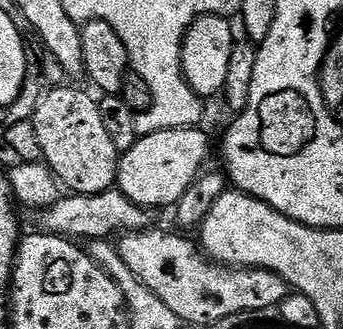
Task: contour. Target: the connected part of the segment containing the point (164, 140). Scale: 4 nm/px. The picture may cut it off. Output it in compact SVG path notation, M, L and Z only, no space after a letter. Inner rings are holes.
M200 127L167 129L154 131L145 137L137 136L134 147L120 154L116 185L135 205L143 208L156 211L159 210L159 205L175 206L190 187L190 183L194 183L194 179L205 168L208 145L204 142L202 130Z

